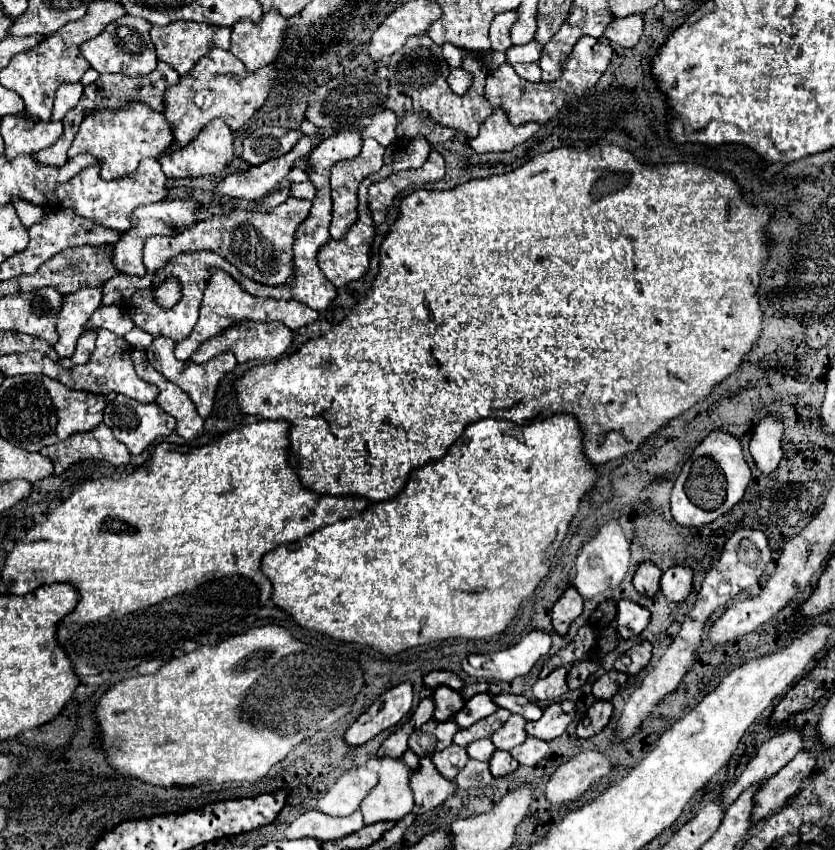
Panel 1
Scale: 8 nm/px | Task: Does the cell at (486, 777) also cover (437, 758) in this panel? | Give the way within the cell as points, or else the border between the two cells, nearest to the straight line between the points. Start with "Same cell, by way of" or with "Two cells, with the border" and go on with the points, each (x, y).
Two cells, with the border (453, 780), (456, 778), (456, 775), (458, 775), (458, 773), (465, 767), (466, 763)

